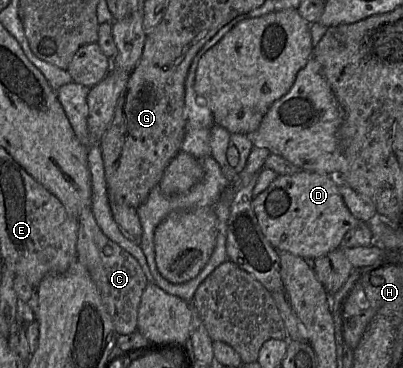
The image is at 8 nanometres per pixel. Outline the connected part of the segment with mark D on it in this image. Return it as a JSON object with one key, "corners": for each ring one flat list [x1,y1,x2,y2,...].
{"corners":[[301,171,294,175,280,175,271,185,252,201,252,207,260,228,278,252,289,252,313,263,316,259,342,247,346,233,362,221,356,219,347,208,339,191,339,180,335,176]]}

